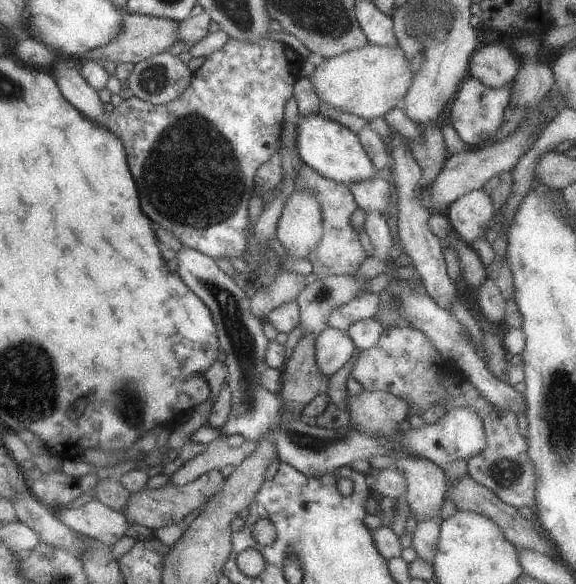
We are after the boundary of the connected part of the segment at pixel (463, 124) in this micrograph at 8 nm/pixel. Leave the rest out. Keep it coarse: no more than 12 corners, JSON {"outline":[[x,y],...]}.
{"outline":[[466,75],[450,124],[481,147],[503,124],[511,82],[492,88]]}

